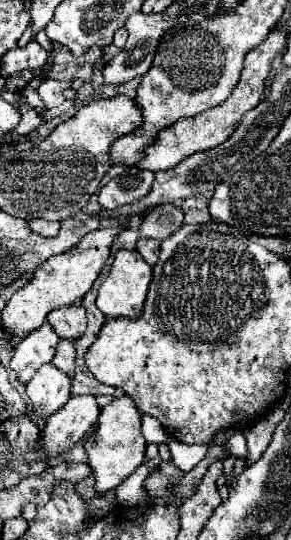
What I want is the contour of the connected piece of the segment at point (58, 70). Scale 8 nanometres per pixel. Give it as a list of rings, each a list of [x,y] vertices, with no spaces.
[[[54,46],[54,64],[48,68],[48,76],[54,80],[92,80],[92,70],[96,60],[102,56],[100,48],[92,48],[84,58],[72,58],[68,50],[60,50],[60,46]]]

